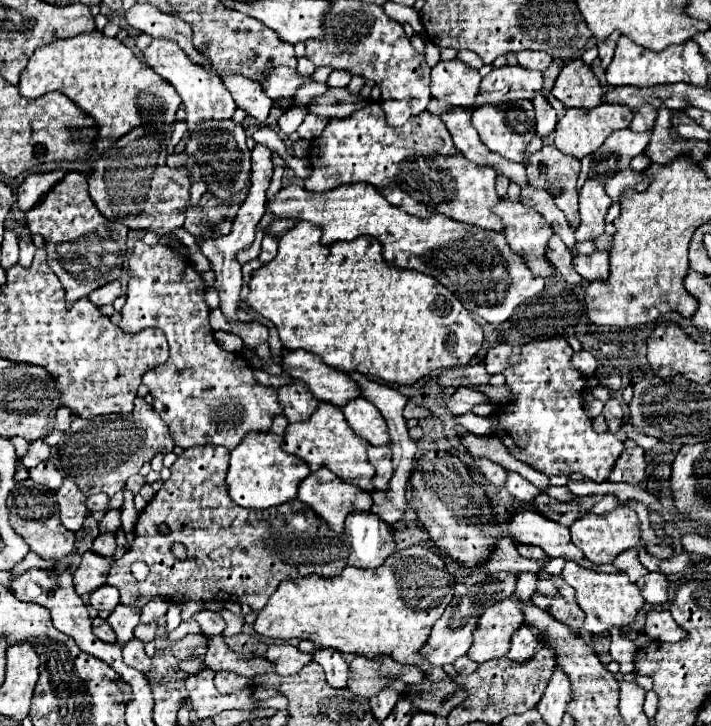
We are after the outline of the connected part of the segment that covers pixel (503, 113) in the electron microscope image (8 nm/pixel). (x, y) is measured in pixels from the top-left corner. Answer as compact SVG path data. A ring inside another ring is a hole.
M483 102L473 110L471 116L473 126L479 132L481 142L495 154L511 160L511 162L523 162L525 160L525 148L535 136L535 116L529 102L513 102L513 104L489 104Z

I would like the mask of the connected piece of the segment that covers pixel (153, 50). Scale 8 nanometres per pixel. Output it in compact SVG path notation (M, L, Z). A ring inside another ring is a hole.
M153 40L151 46L143 52L143 56L145 56L147 66L151 66L161 78L165 78L171 86L175 86L177 94L181 96L187 108L189 132L193 132L205 120L229 120L233 112L237 110L237 104L233 96L227 92L225 82L217 74L203 68L201 64L193 64L193 60L189 60L189 56L185 56L185 52L175 42Z

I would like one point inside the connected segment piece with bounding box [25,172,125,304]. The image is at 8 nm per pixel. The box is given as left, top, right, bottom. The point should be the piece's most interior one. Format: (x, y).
(81, 251)

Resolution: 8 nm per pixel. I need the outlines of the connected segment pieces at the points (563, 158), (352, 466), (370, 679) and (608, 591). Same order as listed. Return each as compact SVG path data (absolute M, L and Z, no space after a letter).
M543 146L527 160L529 186L545 188L555 204L565 213L571 227L580 224L578 211L577 176L581 162L575 156L567 156L555 146Z
M319 402L317 410L311 414L309 420L289 424L287 432L283 436L281 448L285 448L285 452L289 452L289 454L301 456L301 460L305 460L309 464L311 472L315 472L319 466L327 466L341 480L345 480L349 484L357 484L359 488L363 488L367 492L373 492L373 486L371 486L373 468L367 462L369 442L359 442L355 438L355 432L349 428L341 408L337 408L335 404Z
M355 656L349 662L347 690L363 698L373 698L377 692L381 692L395 680L393 676L405 672L405 668L421 668L421 666L397 664L397 660L393 660L391 656L375 656L375 658Z
M565 562L565 568L561 572L561 578L575 588L577 592L577 604L585 612L585 624L583 630L589 634L599 634L609 630L611 626L629 626L635 622L635 614L645 604L637 584L629 580L625 572L613 572L613 574L601 574L595 570L589 570L575 562Z

